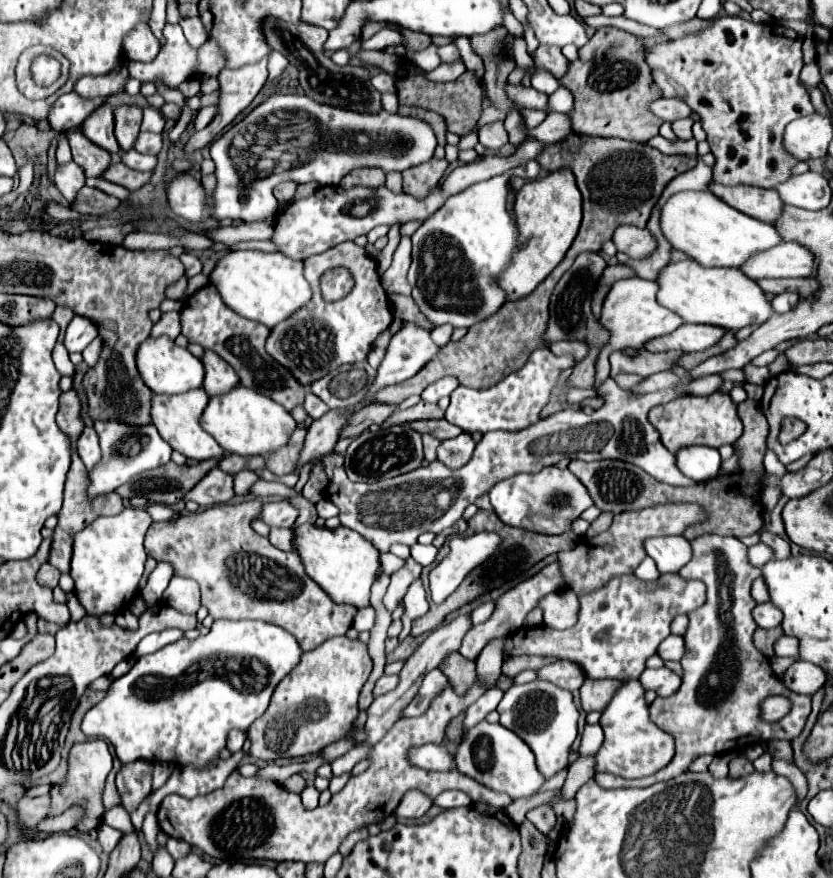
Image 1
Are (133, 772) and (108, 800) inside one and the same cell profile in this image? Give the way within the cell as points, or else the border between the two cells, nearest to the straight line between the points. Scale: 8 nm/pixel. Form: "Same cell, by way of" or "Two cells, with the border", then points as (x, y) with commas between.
Two cells, with the border (121, 764), (121, 769), (120, 771), (118, 771), (118, 774), (115, 778), (115, 784), (118, 788), (118, 792), (121, 797), (121, 805)

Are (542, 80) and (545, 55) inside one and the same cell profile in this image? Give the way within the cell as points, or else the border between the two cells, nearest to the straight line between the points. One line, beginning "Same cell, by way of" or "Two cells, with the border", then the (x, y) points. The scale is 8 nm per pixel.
Two cells, with the border (536, 66), (544, 66), (550, 73), (552, 73), (552, 75), (554, 75), (554, 77), (560, 79)

